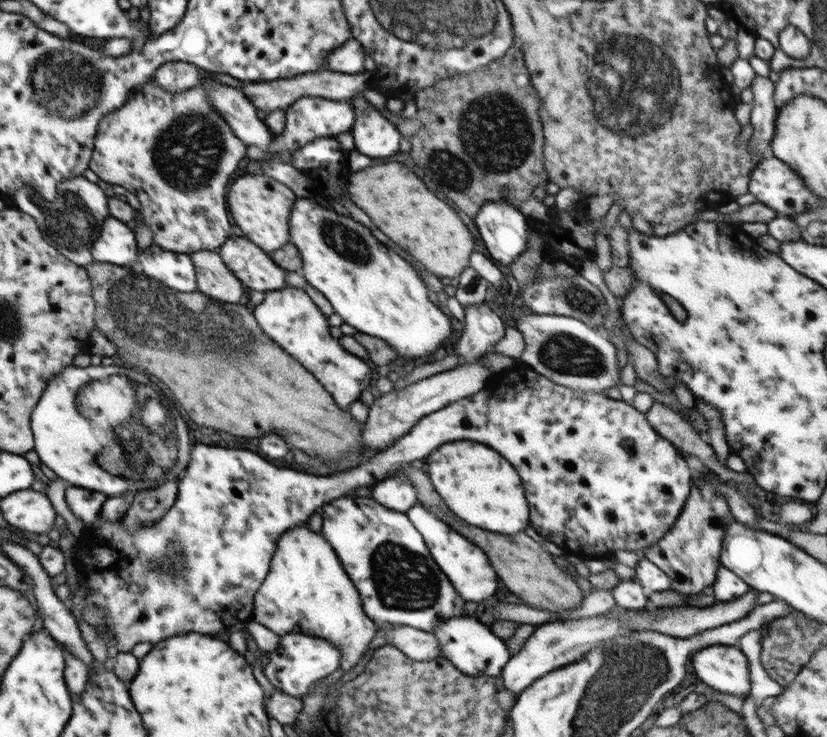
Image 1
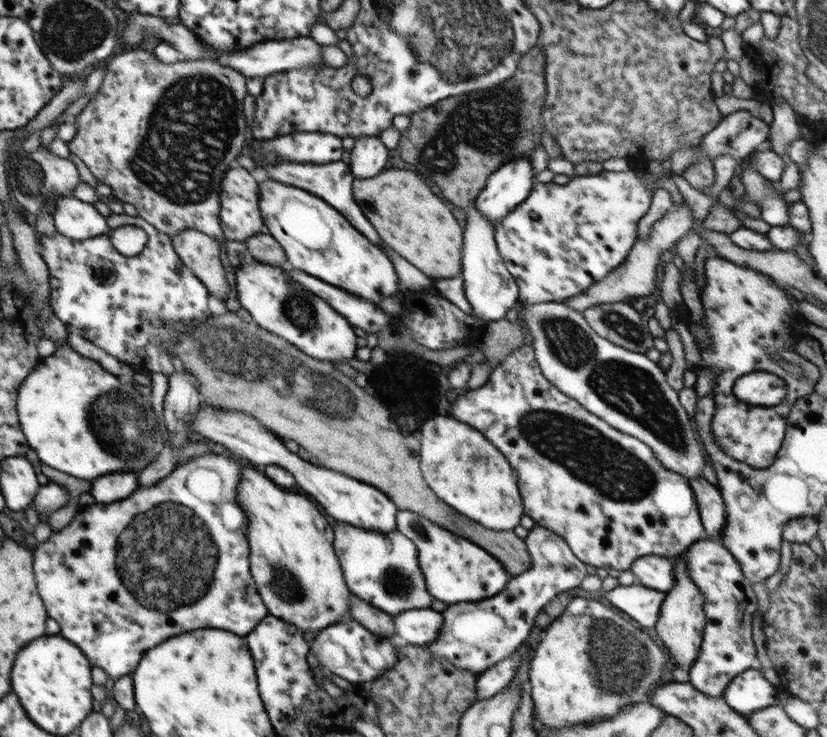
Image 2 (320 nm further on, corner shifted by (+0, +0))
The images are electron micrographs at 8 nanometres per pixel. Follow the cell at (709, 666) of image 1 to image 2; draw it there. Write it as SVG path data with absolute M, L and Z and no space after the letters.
M756 667L738 673L725 688L722 698L726 704L741 715L753 714L757 710L777 704L774 685Z

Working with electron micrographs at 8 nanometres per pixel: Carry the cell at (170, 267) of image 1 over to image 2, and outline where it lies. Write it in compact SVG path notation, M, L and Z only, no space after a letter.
M111 213L106 217L110 229L121 226L137 226L147 234L144 250L136 256L120 254L107 234L77 241L58 231L53 235L41 235L39 242L43 248L41 257L49 271L51 289L50 305L53 313L79 333L81 338L90 341L110 356L128 364L138 364L149 372L162 372L171 375L176 369L175 361L167 348L178 343L178 337L186 331L206 322L211 316L208 308L209 292L206 286L186 267L174 250L171 236L160 232L139 216Z

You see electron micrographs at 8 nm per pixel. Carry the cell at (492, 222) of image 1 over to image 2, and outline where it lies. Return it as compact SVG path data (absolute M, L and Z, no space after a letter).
M517 156L506 161L487 178L485 187L475 198L474 204L495 226L528 198L536 183L535 176L530 158Z

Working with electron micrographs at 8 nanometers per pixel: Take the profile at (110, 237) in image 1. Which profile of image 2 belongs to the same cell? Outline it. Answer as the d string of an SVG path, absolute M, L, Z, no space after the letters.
M72 195L57 198L53 218L60 234L77 241L105 234L109 229L106 217L98 213L94 205Z

